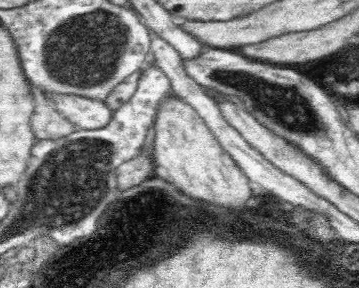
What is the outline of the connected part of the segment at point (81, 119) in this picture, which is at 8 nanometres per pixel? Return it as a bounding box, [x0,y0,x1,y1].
[43,90,113,129]

